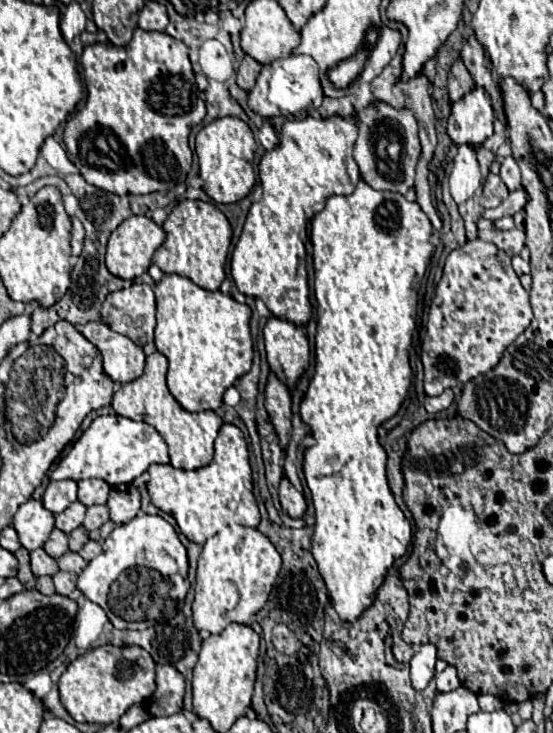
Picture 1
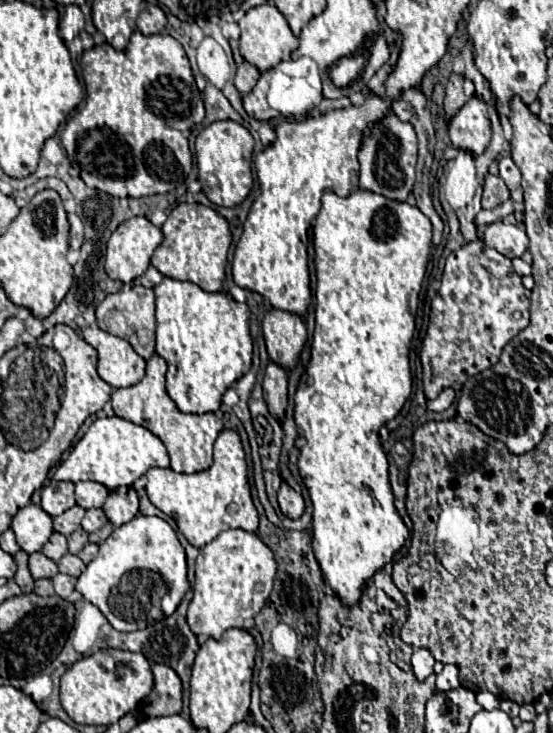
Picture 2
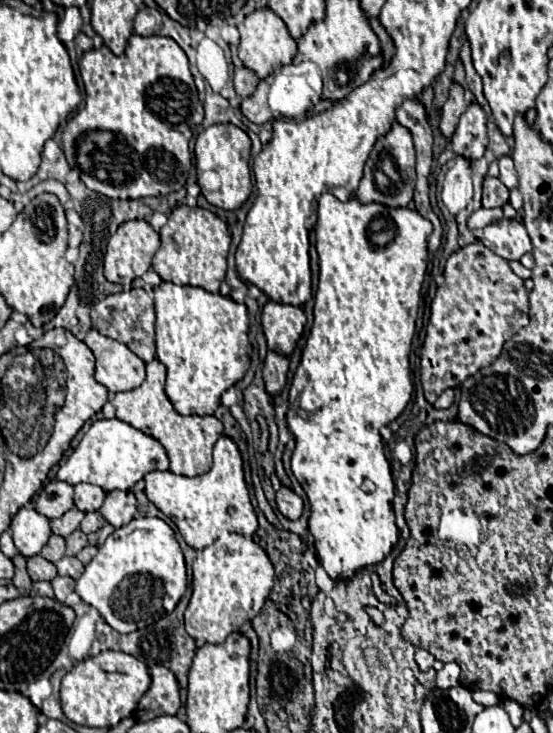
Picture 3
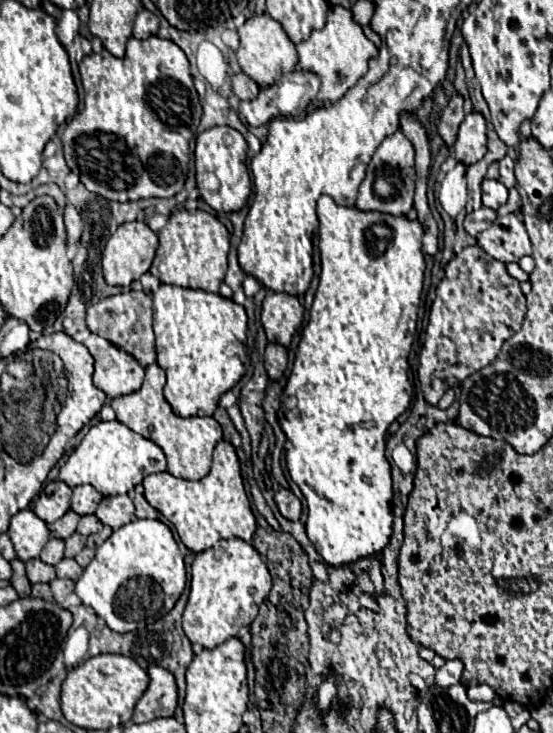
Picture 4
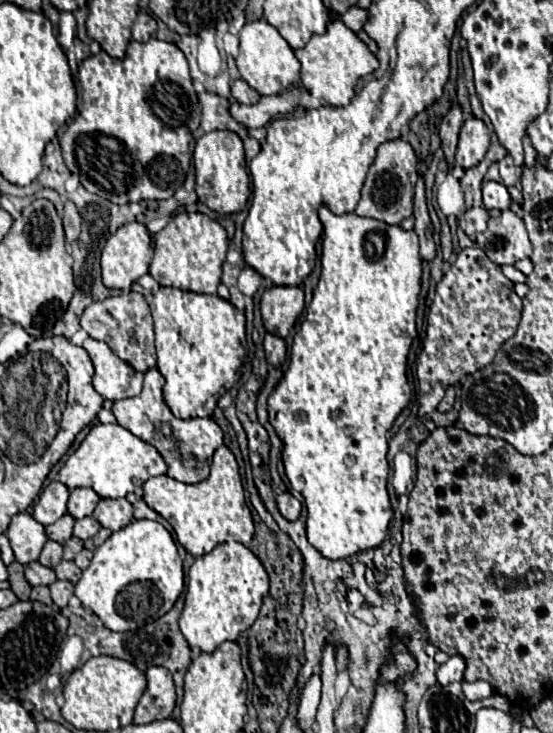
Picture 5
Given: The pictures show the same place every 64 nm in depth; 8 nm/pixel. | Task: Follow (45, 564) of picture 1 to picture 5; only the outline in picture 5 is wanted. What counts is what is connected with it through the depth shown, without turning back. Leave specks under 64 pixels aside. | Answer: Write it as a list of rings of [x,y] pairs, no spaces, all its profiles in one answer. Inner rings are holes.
[[[30,562],[24,566],[24,574],[26,574],[26,582],[30,586],[50,586],[52,582],[56,582],[56,574],[52,568],[42,566],[40,562]]]

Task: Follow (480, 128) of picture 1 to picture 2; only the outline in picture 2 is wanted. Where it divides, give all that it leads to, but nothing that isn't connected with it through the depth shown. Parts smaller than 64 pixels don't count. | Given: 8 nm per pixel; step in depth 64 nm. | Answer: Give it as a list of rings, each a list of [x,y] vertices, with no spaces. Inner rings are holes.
[[[472,96],[452,118],[448,132],[454,148],[470,150],[470,154],[480,156],[490,144],[490,136],[492,136],[488,110],[482,98]]]

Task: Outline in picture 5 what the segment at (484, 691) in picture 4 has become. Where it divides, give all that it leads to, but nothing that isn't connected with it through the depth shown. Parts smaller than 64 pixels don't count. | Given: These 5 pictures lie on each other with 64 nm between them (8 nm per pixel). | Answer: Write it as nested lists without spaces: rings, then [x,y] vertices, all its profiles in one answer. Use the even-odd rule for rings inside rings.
[[[462,680],[462,690],[468,700],[482,700],[492,694],[492,686],[486,680],[476,680],[476,682]]]

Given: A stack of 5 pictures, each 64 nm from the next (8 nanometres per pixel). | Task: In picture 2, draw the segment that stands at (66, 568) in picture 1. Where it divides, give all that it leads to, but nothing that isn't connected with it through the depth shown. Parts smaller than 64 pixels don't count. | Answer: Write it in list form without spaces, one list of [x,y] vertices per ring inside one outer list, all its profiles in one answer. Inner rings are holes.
[[[74,554],[62,556],[56,564],[58,564],[58,570],[62,574],[70,574],[70,576],[80,576],[84,572],[84,568],[86,568],[86,564],[78,556],[74,556]]]

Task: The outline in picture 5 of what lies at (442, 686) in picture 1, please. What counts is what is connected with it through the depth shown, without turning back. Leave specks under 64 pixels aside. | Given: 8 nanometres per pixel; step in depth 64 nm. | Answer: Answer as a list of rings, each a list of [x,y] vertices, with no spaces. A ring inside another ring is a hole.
[[[450,656],[436,672],[438,676],[438,682],[444,686],[444,684],[450,684],[450,682],[462,682],[464,680],[464,668],[466,668],[466,662],[462,656]]]

